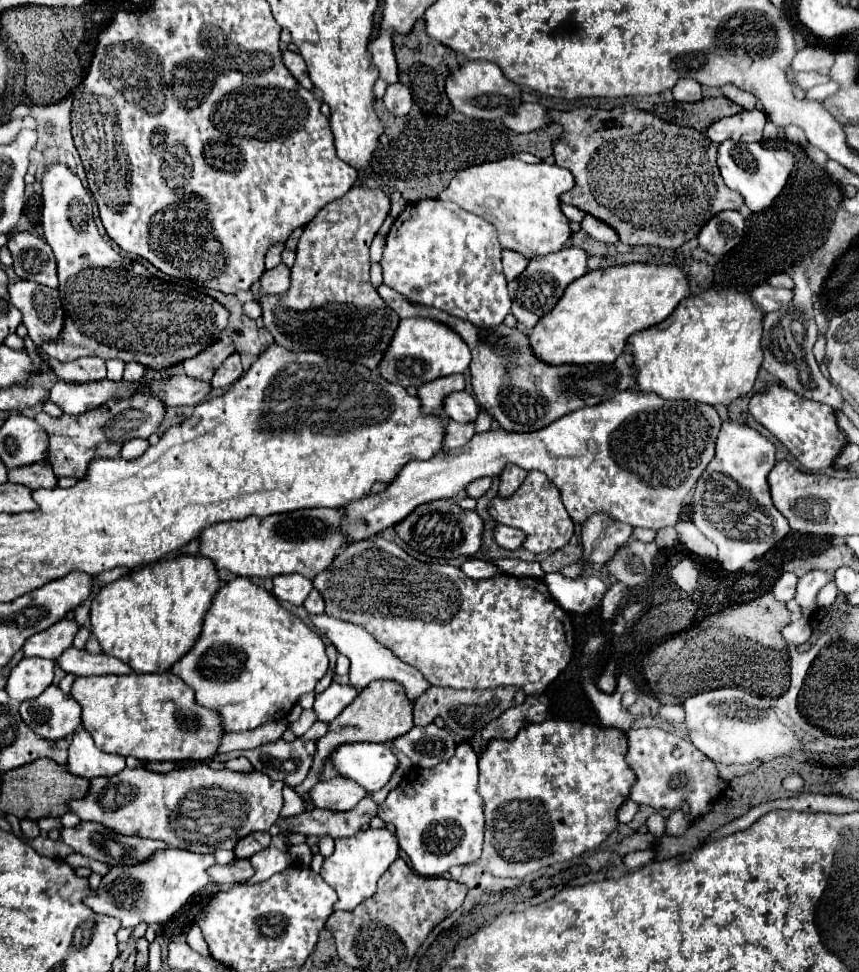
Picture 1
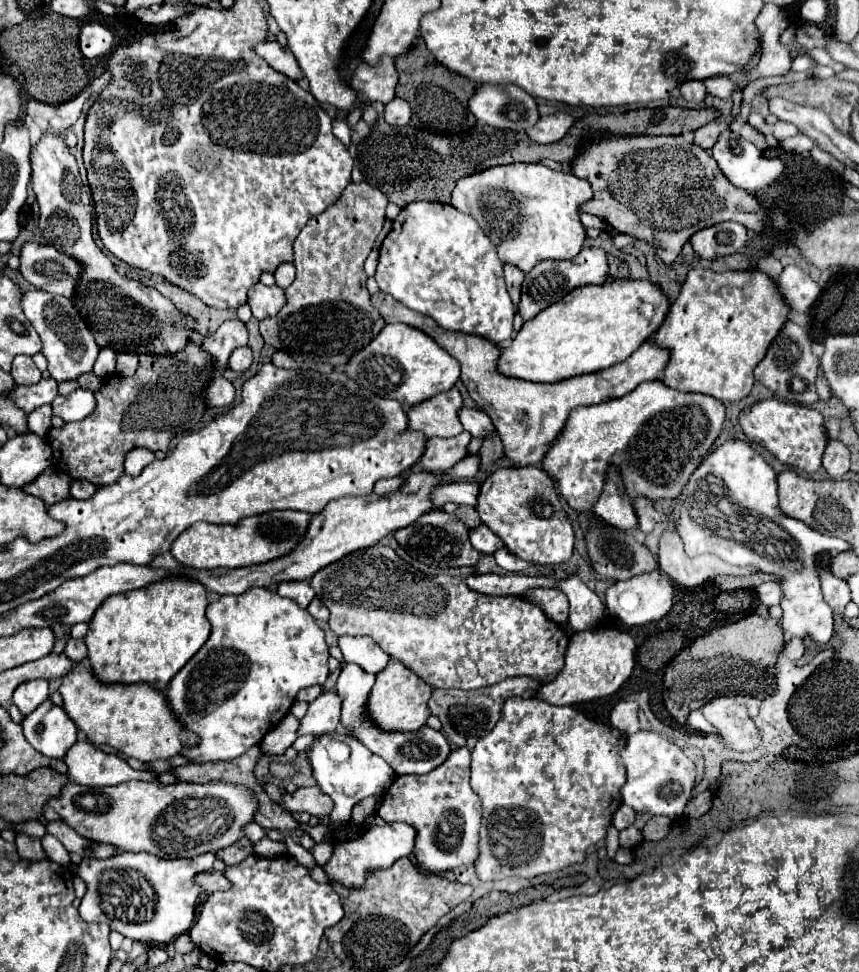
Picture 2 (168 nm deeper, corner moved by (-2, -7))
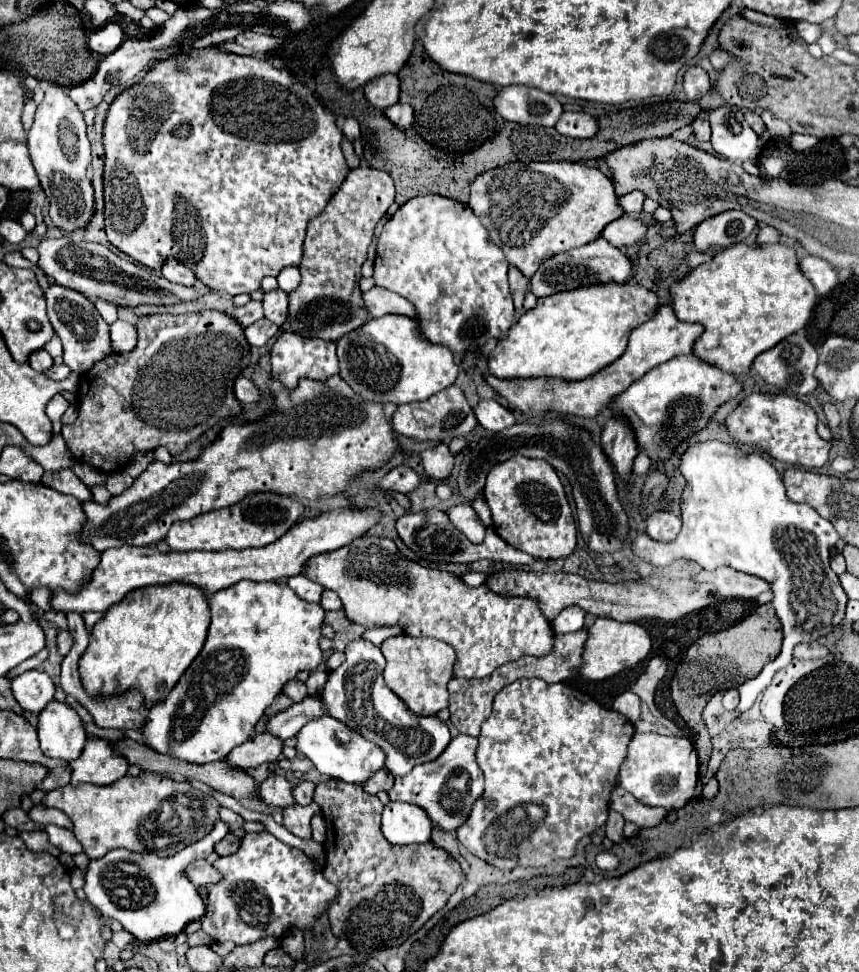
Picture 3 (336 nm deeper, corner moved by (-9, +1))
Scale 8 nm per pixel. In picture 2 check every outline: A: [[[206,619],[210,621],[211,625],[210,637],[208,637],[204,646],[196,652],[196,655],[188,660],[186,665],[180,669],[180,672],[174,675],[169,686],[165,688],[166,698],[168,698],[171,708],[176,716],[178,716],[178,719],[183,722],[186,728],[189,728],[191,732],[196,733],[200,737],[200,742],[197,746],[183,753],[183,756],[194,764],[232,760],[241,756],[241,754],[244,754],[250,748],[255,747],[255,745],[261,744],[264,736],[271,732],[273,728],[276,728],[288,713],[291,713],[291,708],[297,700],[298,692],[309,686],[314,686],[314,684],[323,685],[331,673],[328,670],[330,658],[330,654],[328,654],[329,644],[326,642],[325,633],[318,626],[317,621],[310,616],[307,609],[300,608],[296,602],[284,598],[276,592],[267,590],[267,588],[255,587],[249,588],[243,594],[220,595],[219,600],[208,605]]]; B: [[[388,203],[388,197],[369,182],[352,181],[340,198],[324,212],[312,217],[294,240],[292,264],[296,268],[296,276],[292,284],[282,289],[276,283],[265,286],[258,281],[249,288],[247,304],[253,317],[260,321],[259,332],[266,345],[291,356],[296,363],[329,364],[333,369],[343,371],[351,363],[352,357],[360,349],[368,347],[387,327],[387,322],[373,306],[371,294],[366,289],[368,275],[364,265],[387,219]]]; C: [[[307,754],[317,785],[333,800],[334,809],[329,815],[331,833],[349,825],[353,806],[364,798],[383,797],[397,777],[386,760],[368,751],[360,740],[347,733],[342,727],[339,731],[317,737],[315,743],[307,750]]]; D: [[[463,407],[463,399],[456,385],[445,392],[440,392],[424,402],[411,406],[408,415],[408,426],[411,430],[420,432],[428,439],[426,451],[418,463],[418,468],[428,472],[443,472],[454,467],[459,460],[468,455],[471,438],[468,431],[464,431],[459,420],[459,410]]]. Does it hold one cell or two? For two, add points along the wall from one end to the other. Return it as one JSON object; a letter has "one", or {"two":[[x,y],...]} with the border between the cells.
{"A":"one","B":{"two":[[285,289],[285,304],[274,315],[265,317],[260,321]]},"C":"one","D":{"two":[[463,431],[451,437],[434,436],[428,439]]}}

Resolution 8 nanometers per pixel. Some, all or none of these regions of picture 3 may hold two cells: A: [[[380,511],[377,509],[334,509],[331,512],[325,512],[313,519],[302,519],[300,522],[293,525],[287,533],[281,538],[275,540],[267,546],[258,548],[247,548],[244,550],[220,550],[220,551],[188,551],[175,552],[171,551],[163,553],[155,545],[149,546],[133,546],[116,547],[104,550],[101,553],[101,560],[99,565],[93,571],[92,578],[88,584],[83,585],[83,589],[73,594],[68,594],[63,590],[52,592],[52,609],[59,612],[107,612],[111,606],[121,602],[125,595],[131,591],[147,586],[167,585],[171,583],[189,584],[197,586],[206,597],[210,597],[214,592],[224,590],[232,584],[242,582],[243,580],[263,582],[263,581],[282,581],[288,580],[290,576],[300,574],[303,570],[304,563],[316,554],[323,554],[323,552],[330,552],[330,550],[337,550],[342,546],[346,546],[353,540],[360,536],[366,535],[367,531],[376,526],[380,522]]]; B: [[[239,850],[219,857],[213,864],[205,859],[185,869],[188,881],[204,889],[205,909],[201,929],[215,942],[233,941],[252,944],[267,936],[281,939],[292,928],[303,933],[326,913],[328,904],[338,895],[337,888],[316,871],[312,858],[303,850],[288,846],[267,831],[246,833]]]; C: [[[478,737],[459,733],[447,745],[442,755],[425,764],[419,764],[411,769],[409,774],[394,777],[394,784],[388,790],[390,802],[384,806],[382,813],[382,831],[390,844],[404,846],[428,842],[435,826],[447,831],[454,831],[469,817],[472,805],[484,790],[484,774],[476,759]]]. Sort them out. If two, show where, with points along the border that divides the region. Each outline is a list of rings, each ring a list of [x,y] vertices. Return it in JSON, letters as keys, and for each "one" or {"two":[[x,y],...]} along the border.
{"A":"one","B":{"two":[[212,864],[221,876],[217,881],[209,883],[203,888]]},"C":{"two":[[390,801],[407,801],[418,805],[434,824]]}}

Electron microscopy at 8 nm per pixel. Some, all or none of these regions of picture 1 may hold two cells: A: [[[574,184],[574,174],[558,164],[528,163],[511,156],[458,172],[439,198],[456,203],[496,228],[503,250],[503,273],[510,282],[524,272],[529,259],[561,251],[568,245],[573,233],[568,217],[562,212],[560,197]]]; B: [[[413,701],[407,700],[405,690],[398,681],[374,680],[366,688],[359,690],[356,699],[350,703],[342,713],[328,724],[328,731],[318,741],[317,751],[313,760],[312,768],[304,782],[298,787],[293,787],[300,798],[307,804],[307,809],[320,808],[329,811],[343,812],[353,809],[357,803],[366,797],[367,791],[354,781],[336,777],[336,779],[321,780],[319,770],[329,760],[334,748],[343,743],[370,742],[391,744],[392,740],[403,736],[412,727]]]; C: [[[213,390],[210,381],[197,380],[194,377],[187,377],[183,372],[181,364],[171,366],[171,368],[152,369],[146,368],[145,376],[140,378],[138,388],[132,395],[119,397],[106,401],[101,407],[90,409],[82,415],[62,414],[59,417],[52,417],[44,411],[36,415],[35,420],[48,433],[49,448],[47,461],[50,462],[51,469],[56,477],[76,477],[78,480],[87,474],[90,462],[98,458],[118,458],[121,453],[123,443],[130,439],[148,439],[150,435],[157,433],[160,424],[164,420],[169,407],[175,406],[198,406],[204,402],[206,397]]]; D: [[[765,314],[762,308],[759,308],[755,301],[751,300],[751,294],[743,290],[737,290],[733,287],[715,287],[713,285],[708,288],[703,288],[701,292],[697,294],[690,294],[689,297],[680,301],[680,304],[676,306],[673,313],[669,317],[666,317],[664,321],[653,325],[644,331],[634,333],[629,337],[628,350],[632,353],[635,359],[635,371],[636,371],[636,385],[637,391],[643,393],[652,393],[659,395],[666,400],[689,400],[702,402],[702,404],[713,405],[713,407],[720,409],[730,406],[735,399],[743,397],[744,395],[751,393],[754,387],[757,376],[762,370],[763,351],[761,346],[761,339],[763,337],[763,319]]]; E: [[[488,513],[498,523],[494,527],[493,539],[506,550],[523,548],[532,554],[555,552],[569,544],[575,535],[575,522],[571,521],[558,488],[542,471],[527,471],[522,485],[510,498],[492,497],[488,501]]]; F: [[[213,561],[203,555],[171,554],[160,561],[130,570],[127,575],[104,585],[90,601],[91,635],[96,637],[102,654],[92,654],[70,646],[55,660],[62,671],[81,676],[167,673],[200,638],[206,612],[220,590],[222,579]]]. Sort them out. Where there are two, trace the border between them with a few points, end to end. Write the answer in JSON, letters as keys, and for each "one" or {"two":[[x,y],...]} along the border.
{"A":{"two":[[502,249],[515,250],[528,260]]},"B":{"two":[[320,779],[307,791],[308,800],[313,807]]},"C":{"two":[[170,369],[167,379],[154,380],[148,386],[148,389],[168,407]]},"D":"one","E":{"two":[[498,524],[501,523],[518,528],[524,536],[521,547]]},"F":{"two":[[102,654],[105,653],[119,658],[133,671]]}}

